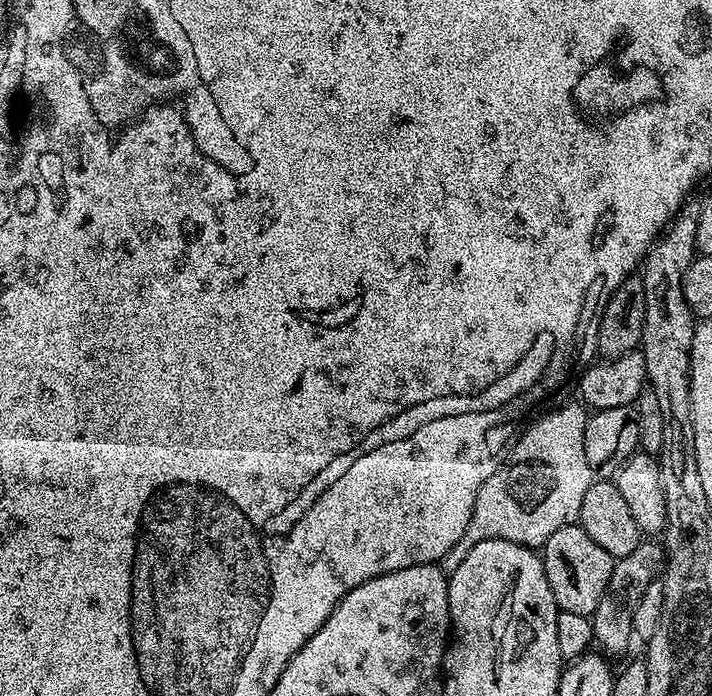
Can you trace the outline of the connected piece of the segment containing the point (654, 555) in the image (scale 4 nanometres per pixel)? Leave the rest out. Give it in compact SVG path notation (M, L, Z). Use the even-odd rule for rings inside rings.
M642 542L638 550L619 557L613 563L610 582L606 582L606 590L598 602L598 606L590 617L592 621L592 638L597 648L605 657L620 656L631 644L634 644L634 610L638 606L642 594L646 594L646 586L663 573L666 553L659 543Z

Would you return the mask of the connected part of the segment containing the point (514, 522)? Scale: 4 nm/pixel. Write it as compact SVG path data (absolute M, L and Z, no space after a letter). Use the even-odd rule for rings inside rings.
M561 403L537 415L519 433L500 469L482 482L462 538L438 562L445 574L458 570L478 542L505 540L540 550L550 534L579 521L582 498L594 477L590 466L586 466L586 422L590 412L583 403L575 403Z

